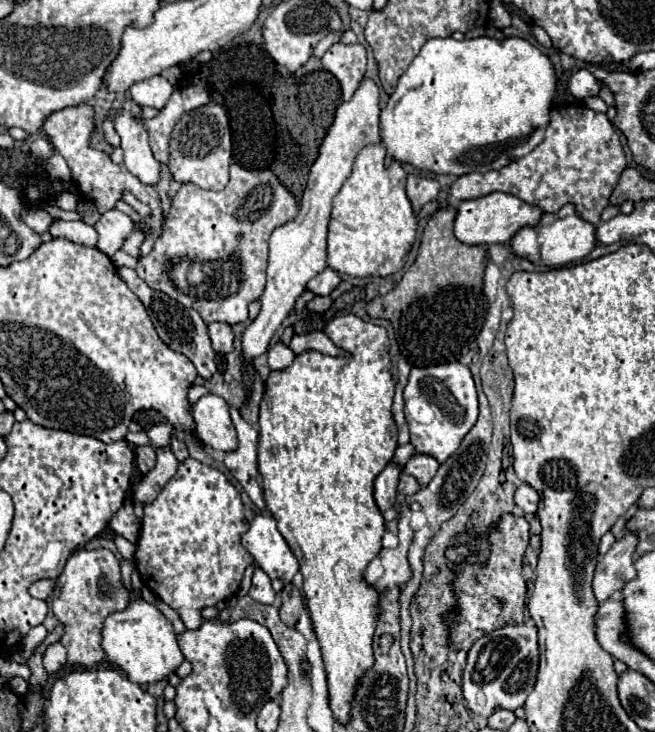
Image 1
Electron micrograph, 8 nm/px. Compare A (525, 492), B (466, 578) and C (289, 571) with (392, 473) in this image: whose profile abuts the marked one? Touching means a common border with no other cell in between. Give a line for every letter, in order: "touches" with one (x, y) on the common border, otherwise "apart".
A: apart
B: apart
C: apart

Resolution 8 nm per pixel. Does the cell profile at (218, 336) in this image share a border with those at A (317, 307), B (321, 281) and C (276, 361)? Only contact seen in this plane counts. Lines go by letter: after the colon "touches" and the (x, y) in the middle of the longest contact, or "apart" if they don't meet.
A: apart
B: apart
C: apart

